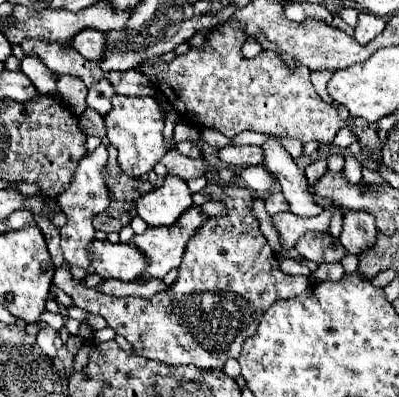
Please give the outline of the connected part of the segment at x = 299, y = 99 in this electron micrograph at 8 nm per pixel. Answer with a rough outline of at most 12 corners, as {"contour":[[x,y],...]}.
{"contour":[[241,27],[143,73],[183,119],[225,137],[331,143],[343,121],[307,67],[243,59]]}

